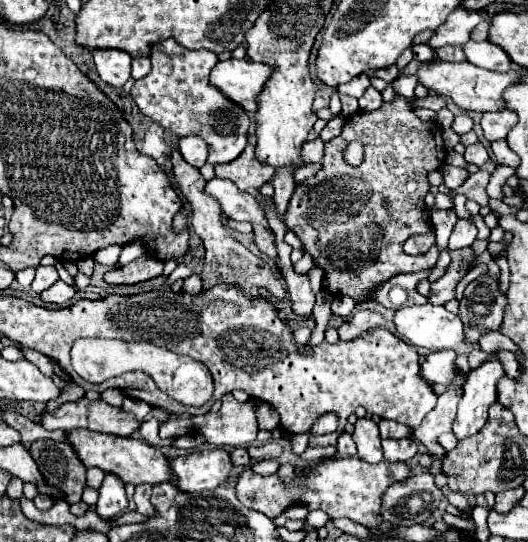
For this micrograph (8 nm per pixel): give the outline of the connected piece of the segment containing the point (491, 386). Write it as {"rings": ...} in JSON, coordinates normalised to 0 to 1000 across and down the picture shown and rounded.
{"rings":[[[945,648],[926,651],[926,662],[884,692],[884,707],[877,714],[881,725],[869,744],[862,795],[858,795],[866,810],[900,803],[919,784],[926,751],[945,744],[941,707],[953,696],[956,681],[953,670],[945,666]]]}

